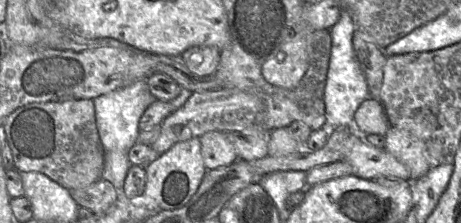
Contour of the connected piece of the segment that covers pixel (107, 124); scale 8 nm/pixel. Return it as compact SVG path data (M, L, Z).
M139 80L130 86L112 91L93 99L96 125L105 153L102 178L121 191L128 170L132 165L128 159L129 150L136 144L140 118L157 99L149 91L146 80Z

